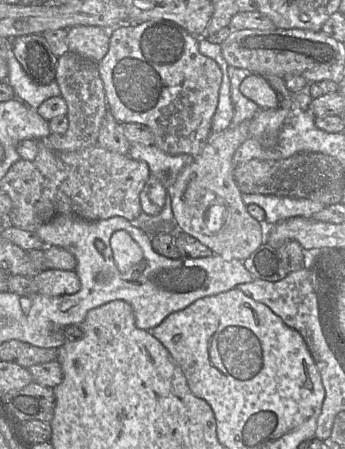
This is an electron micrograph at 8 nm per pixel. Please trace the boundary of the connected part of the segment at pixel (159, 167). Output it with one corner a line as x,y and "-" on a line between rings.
131,144
129,154
132,159
146,162
150,173
158,177
164,185
164,175
170,173
171,185
169,180
165,182
165,189
173,186
180,171
193,162
193,156
188,154
170,155
160,150
157,146
144,146
141,144

